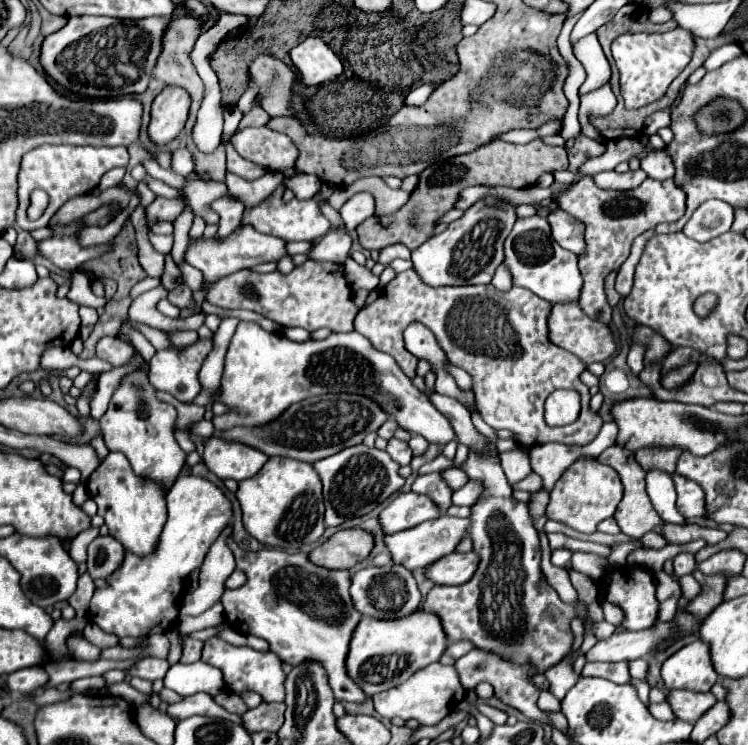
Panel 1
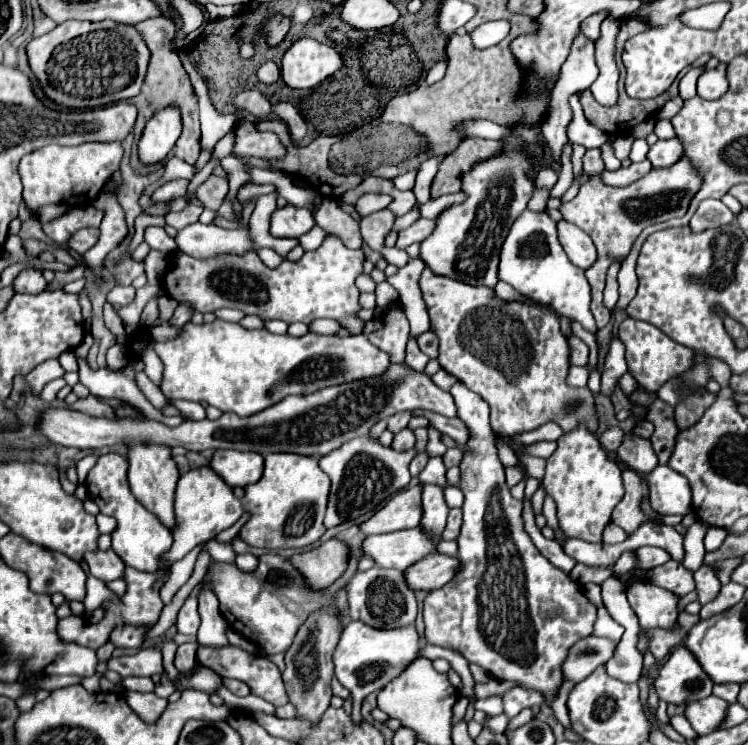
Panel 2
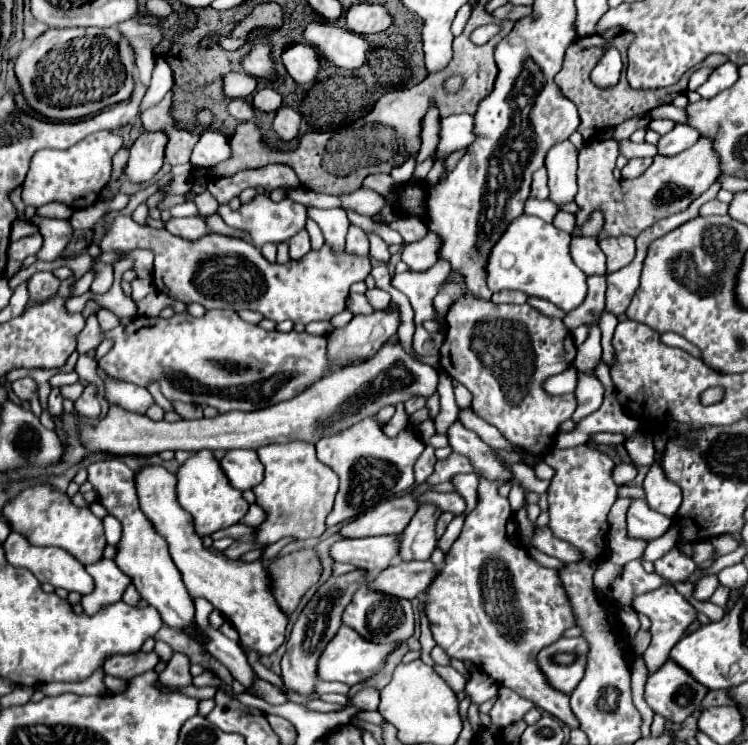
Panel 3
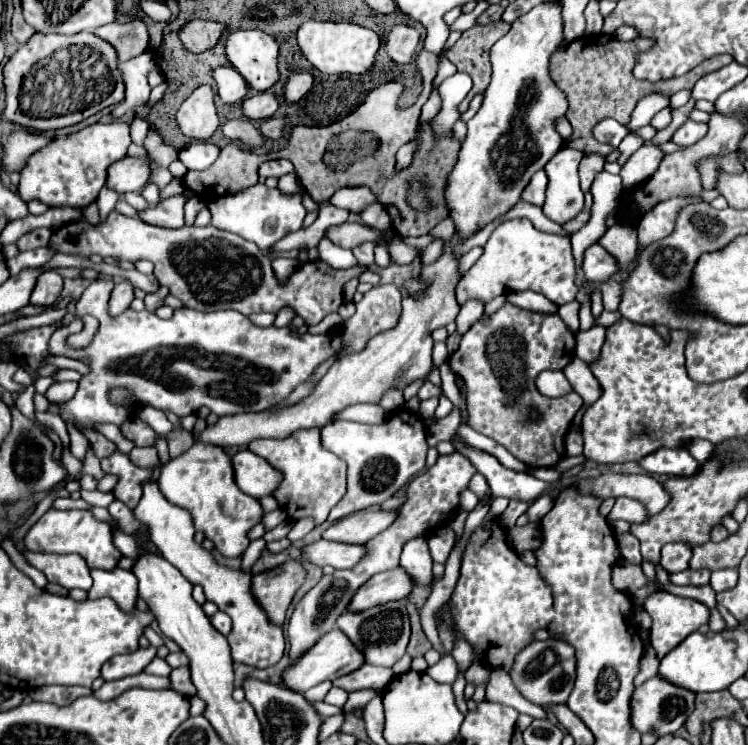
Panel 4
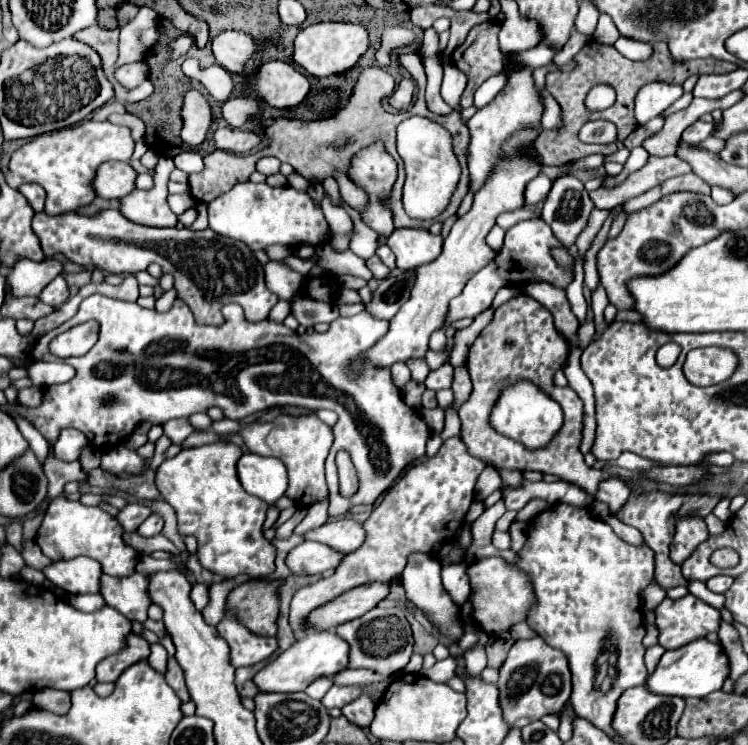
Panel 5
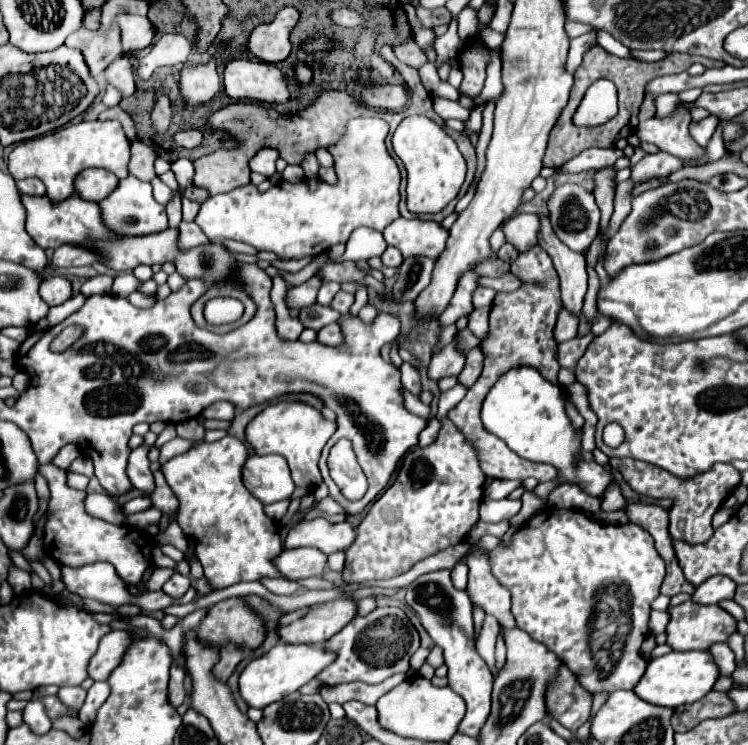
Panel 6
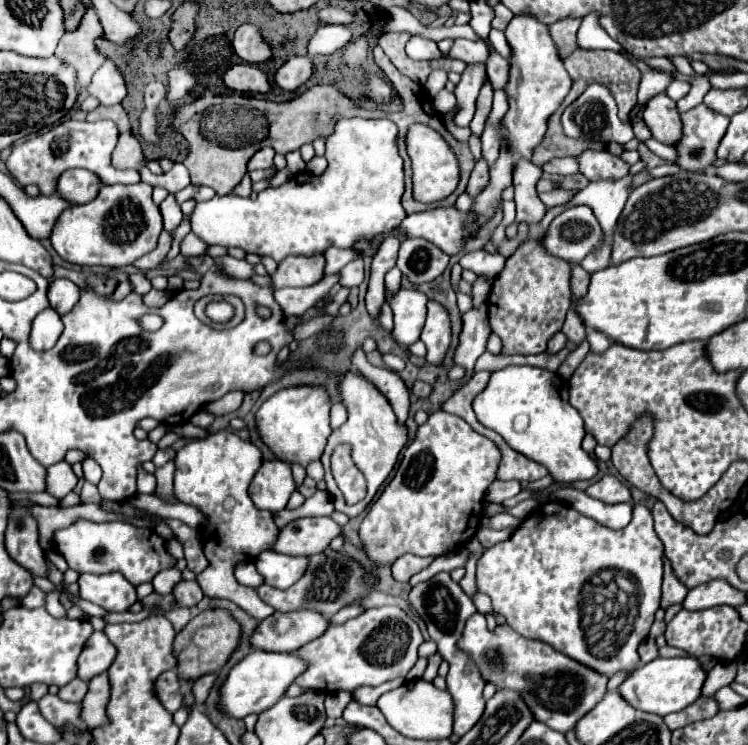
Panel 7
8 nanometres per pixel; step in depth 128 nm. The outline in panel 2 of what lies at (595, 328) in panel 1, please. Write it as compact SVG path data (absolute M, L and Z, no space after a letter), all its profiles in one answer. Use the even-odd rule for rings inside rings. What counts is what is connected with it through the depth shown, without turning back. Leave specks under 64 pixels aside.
M570 336L568 342L570 342L570 362L576 366L584 366L588 362L588 346L576 336Z

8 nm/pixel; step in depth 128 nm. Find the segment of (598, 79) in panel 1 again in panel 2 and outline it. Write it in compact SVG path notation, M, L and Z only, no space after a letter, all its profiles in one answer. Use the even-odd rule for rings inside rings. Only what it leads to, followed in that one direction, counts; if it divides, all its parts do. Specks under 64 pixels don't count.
M600 10L600 12L592 14L592 16L588 16L586 20L582 20L580 30L584 32L584 36L588 36L590 40L596 40L598 34L600 34L600 24L602 24L602 20L604 20L606 16L608 16L608 10Z

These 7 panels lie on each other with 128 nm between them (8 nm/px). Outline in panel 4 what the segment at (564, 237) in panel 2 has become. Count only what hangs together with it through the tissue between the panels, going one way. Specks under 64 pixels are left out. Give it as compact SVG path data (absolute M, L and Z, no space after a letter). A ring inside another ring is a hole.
M592 244L584 252L586 280L596 282L596 284L604 284L604 280L610 280L612 274L616 274L618 270L620 270L618 260L608 250L604 250L600 244Z

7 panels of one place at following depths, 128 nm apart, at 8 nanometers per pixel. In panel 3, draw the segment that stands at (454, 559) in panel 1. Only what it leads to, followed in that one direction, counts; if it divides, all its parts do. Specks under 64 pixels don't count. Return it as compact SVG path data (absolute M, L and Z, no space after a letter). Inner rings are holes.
M430 560L428 562L394 562L370 582L370 588L380 594L412 600L430 586L434 574L436 574L436 566Z

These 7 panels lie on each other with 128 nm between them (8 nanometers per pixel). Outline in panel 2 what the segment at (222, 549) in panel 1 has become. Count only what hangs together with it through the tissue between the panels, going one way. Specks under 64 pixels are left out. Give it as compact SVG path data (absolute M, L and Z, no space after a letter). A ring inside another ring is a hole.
M202 590L198 596L198 602L200 602L198 614L202 618L202 624L198 630L198 644L212 646L212 648L228 646L226 622L224 622L224 616L220 616L216 596L210 590Z

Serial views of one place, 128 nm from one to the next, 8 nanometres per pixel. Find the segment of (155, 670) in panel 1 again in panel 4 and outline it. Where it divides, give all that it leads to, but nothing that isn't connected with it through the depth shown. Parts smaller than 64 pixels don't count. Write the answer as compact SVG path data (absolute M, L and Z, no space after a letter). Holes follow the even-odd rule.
M154 646L138 648L132 654L114 656L102 666L102 674L100 676L104 680L118 680L118 678L126 678L126 676L132 676L132 674L140 674L154 656L156 656L156 648Z

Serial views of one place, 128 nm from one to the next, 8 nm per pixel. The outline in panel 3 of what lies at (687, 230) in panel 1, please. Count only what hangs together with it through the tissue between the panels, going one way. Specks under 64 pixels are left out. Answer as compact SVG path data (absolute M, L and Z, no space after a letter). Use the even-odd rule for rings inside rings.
M710 200L700 208L702 216L712 216L712 214L728 214L728 204L720 202L720 200Z

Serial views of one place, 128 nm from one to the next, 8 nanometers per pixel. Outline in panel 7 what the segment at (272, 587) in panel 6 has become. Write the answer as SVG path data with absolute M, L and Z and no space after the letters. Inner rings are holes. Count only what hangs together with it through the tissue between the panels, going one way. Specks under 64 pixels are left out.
M248 560L248 562L244 562L244 564L236 564L234 576L236 576L236 580L238 580L240 584L244 584L244 586L256 588L256 586L262 584L262 578L260 578L260 574L256 572L252 560Z

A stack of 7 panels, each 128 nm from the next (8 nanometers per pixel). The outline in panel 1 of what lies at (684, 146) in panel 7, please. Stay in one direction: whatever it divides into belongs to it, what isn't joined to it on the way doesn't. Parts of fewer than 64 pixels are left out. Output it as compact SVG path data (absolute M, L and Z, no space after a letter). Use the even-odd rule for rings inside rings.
M666 148L648 152L648 156L642 160L640 168L654 180L666 180L666 178L674 176L674 164L672 164L672 158L668 156Z

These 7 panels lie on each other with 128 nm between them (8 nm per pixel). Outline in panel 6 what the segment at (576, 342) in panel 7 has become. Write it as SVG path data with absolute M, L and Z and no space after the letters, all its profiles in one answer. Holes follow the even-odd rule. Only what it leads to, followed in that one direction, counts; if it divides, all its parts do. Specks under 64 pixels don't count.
M540 214L540 232L538 232L538 244L550 254L554 268L560 276L560 292L562 292L562 302L564 308L580 316L586 288L588 288L588 272L586 272L586 260L584 254L568 250L558 236L554 234L548 216Z

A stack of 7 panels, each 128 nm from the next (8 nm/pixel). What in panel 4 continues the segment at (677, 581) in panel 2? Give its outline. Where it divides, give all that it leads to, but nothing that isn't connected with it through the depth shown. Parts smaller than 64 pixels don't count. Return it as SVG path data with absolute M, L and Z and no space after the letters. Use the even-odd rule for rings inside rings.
M670 542L662 548L662 568L668 572L682 572L692 558L692 546L686 542Z

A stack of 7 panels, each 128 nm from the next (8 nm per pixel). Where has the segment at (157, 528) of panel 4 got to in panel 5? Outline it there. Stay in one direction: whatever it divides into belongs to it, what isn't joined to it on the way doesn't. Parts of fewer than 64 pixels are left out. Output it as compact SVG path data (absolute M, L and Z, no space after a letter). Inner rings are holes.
M128 504L128 506L116 516L116 520L122 524L122 528L124 528L126 532L134 532L150 514L152 514L152 510L146 508L146 506ZM228 614L216 628L230 646L230 664L234 668L266 660L276 650L276 638L262 638L248 632L240 622L234 620L232 614Z

